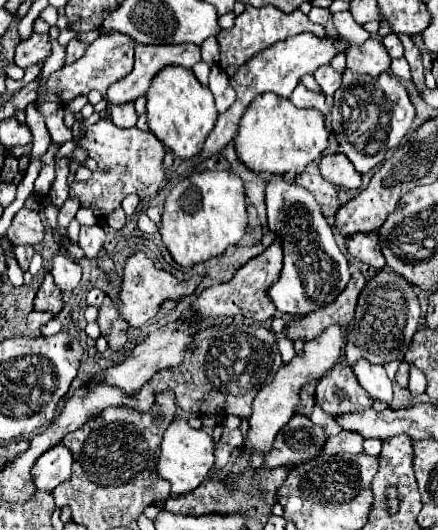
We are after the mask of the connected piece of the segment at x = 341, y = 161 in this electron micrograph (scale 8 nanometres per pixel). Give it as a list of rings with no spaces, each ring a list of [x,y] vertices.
[[[332,154],[320,160],[322,176],[340,188],[360,188],[362,174],[358,174],[346,154]]]

